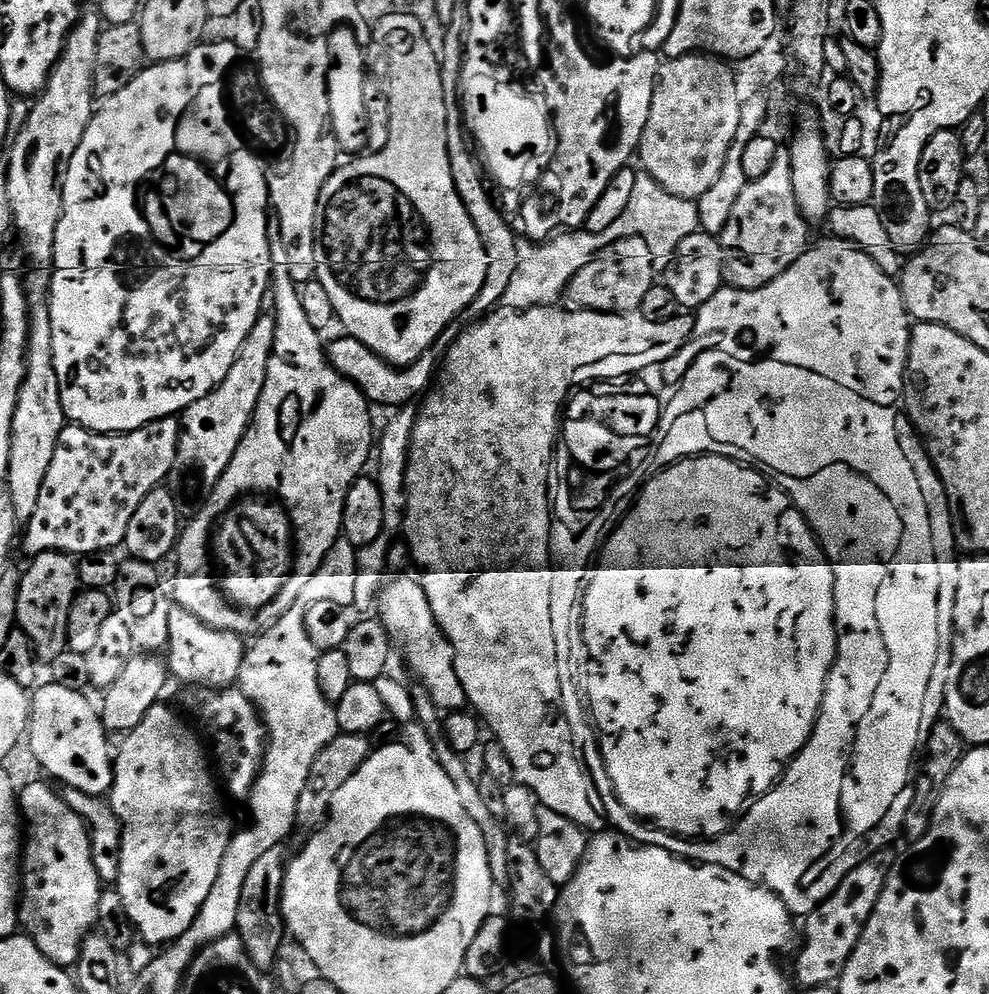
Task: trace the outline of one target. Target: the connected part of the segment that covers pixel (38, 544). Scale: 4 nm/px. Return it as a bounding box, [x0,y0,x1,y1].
[22,416,181,558]

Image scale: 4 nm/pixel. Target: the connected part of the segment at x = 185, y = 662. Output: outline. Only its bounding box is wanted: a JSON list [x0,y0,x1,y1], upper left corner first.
[166,606,246,690]

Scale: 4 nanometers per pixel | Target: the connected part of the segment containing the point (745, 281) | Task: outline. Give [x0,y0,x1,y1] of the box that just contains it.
[718,151,810,290]

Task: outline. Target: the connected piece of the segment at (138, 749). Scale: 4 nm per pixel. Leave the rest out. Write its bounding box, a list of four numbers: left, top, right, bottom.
[110,704,234,946]

